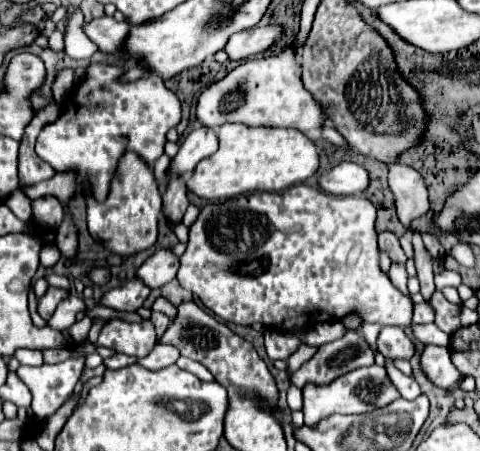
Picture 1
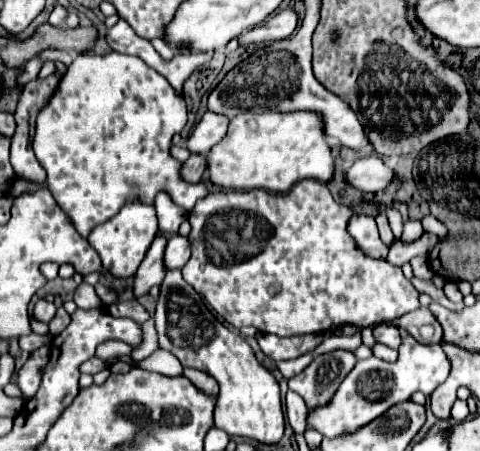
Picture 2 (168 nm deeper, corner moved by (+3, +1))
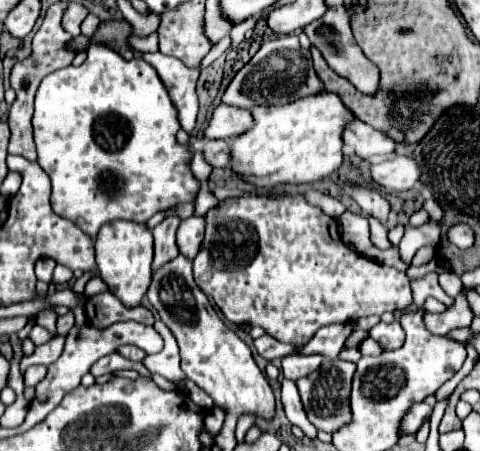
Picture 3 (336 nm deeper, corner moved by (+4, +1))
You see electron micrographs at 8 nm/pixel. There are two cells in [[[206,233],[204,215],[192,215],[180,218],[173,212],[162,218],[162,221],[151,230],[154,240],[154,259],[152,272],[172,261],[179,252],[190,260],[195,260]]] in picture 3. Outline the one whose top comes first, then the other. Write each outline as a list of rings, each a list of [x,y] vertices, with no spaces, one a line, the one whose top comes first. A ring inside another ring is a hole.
[[[173,212],[162,218],[162,221],[151,230],[154,240],[152,272],[160,269],[162,265],[167,264],[179,255],[176,234],[181,223],[182,219],[179,213]]]
[[[192,215],[183,218],[179,225],[176,238],[179,252],[190,260],[195,260],[206,233],[206,219],[204,215]]]

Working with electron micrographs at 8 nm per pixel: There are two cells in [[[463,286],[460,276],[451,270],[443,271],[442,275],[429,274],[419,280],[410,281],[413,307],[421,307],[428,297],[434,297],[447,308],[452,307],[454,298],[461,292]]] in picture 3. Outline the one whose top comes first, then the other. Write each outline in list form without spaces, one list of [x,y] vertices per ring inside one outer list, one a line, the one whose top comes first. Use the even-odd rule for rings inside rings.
[[[443,271],[442,275],[438,275],[439,284],[445,293],[449,294],[451,297],[457,297],[457,294],[463,289],[463,283],[460,276],[457,276],[455,272]]]
[[[429,274],[419,280],[410,281],[410,287],[412,290],[414,308],[419,308],[428,297],[434,297],[437,301],[444,303],[447,308],[452,307],[454,303],[454,297],[443,291],[439,284],[438,275]]]

